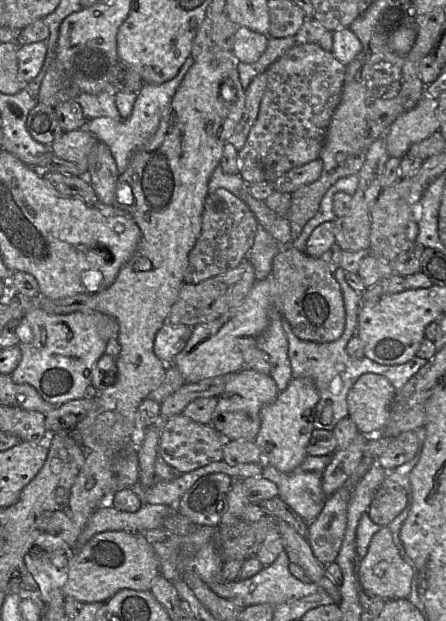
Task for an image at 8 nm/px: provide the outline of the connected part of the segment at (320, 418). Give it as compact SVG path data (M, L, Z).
M338 267L334 272L335 279L340 285L345 307L345 327L342 335L333 342L315 343L298 338L288 321L282 317L282 328L288 342L288 357L291 364L293 378L310 379L319 392L319 401L315 410L314 427L332 431L337 423L348 417L347 396L357 381L365 373L375 373L386 377L396 391L399 391L407 381L414 376L428 360L415 355L408 362L401 365L381 365L367 357L354 359L346 351L348 341L356 335L358 314L362 304L362 295L349 286L345 280L345 270Z

